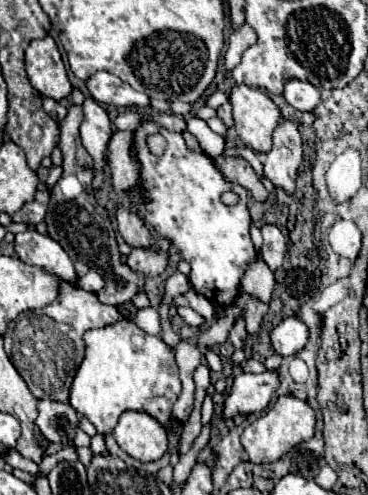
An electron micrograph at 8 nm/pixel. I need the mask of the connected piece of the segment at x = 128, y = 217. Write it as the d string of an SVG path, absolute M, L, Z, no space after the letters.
M120 208L116 212L116 220L118 220L118 232L122 234L124 242L130 248L138 248L138 246L156 246L152 234L148 232L148 228L144 226L144 222L140 220L138 214L134 214L128 208Z

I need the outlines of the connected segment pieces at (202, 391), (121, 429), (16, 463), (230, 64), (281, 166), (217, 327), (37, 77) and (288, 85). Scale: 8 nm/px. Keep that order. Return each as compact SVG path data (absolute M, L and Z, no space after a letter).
M200 364L194 370L194 382L196 382L196 406L200 406L204 396L206 396L206 386L210 384L210 370L208 370L208 366Z
M126 410L112 434L118 446L140 462L160 460L168 450L166 428L146 412Z
M10 450L6 456L4 456L4 462L10 464L12 468L20 468L20 470L26 470L30 472L32 476L38 476L38 466L26 458L22 458L22 454L18 454L16 450Z
M244 24L240 30L232 32L232 34L230 34L230 40L228 40L226 54L224 54L226 68L232 70L232 68L240 62L242 52L244 52L248 46L252 46L254 42L256 42L256 34L254 34L254 30L252 30L248 24Z
M282 118L272 136L272 150L266 154L264 176L288 194L294 192L298 168L302 166L302 138L292 120Z
M232 306L224 318L216 320L210 328L202 330L202 334L200 334L200 342L198 342L198 344L200 344L202 348L212 348L212 346L216 346L216 344L224 344L224 342L228 340L228 332L230 332L230 328L232 328L234 318L240 316L240 314L242 314L240 308Z
M52 36L30 42L26 50L26 72L30 84L46 98L62 100L72 92L66 68Z
M288 78L284 82L282 96L292 108L296 108L300 112L312 112L316 108L316 104L320 102L318 90L310 82L302 82L296 78Z

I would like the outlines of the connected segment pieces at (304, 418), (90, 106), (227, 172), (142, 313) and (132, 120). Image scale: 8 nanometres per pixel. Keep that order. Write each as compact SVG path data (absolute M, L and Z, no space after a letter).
M280 396L264 416L256 418L250 426L244 428L242 446L248 454L248 460L254 464L276 462L290 448L314 436L314 422L316 422L314 410L304 400L296 400L292 396Z
M86 96L82 110L84 110L84 122L80 126L80 134L82 134L84 148L94 158L92 190L98 192L104 184L104 152L110 142L112 128L110 128L110 118L106 116L104 108L98 102L94 102L90 96Z
M218 156L218 158L214 158L214 162L220 168L220 172L226 176L226 180L244 186L260 202L264 202L268 198L268 190L264 188L264 184L256 176L254 168L246 160L238 158L238 156L232 156L232 158Z
M156 306L140 308L132 320L144 332L148 332L148 334L160 334L160 312L158 312Z
M124 110L124 112L120 112L114 118L112 124L114 124L116 130L130 130L130 132L134 132L136 126L140 124L140 114L134 112L134 110Z

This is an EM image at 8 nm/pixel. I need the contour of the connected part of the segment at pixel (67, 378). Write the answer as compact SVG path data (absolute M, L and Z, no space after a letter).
M60 282L58 298L54 302L46 304L44 308L26 312L10 322L6 336L10 336L12 344L6 352L36 398L66 402L72 378L84 358L84 332L90 328L114 324L120 318L122 314L118 308L102 304L94 292L86 292L72 282Z

